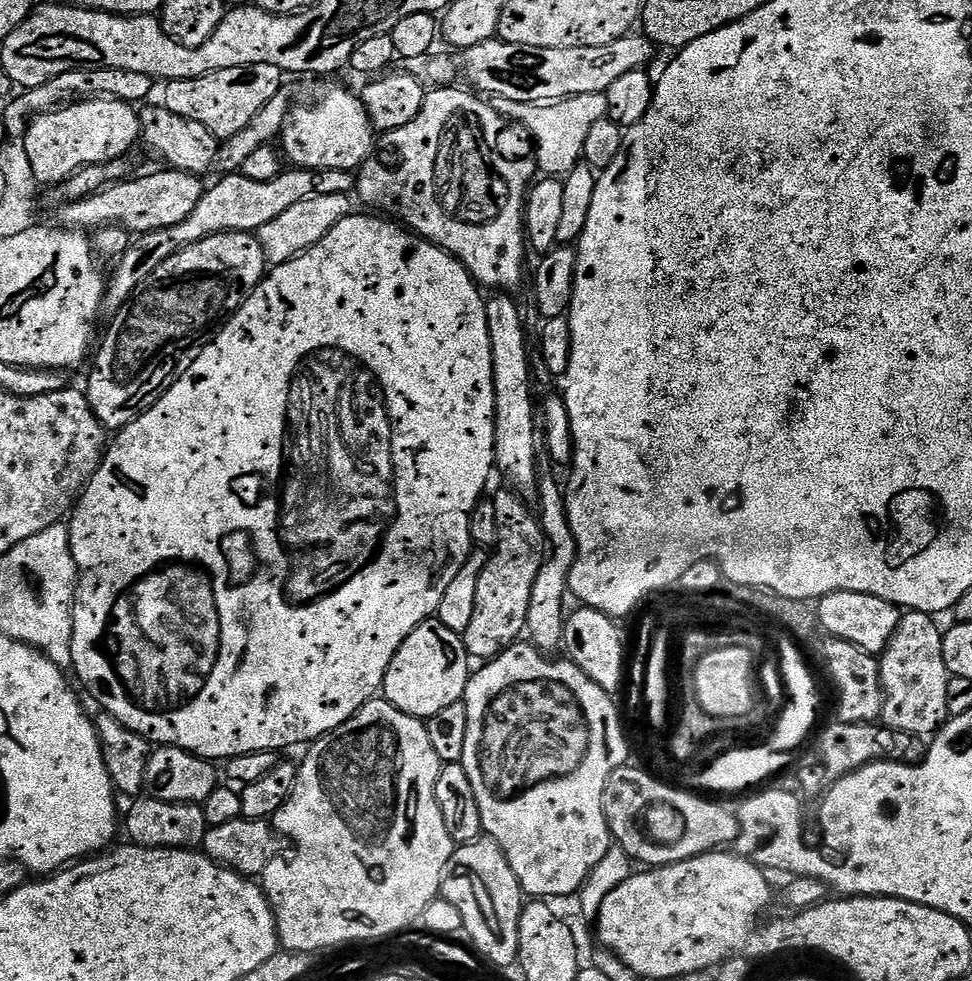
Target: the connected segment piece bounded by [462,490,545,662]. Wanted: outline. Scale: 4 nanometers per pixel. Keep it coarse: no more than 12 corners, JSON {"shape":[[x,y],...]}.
{"shape":[[494,496],[503,539],[487,557],[462,634],[493,660],[525,635],[545,542],[537,513]]}

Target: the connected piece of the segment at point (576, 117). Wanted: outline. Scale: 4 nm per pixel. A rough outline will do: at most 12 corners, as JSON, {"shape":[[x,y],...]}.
{"shape":[[603,92],[543,104],[493,96],[532,135],[537,169],[563,178],[608,115]]}

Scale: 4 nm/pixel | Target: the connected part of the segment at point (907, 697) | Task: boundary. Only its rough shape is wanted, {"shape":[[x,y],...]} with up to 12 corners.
{"shape":[[905,611],[880,653],[883,727],[944,727],[937,617]]}

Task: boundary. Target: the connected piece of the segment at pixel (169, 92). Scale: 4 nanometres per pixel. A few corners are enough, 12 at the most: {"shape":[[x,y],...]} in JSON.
{"shape":[[269,64],[163,85],[162,107],[219,141],[282,91]]}

